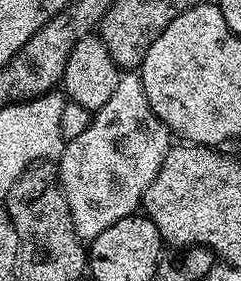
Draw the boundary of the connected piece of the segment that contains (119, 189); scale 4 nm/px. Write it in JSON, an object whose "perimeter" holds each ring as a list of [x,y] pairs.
{"perimeter":[[[124,72],[105,107],[94,110],[85,132],[64,144],[57,162],[59,185],[69,203],[76,235],[89,243],[117,219],[132,216],[142,206],[143,193],[171,148],[173,134],[149,105],[143,80],[138,72]]]}

